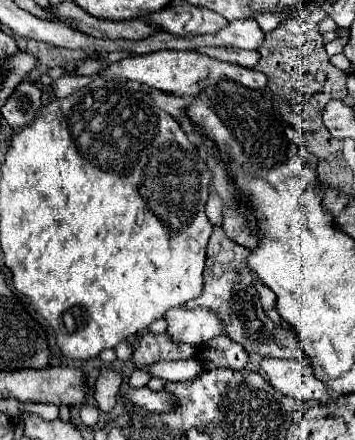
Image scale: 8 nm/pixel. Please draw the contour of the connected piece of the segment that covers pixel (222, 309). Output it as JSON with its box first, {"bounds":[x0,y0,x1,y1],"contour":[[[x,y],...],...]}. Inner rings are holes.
{"bounds":[186,225,304,359],"contour":[[[214,225],[212,237],[208,241],[206,251],[206,267],[204,267],[204,291],[200,297],[186,303],[188,309],[204,307],[208,311],[214,311],[224,321],[226,335],[244,345],[248,353],[258,353],[262,357],[280,357],[280,359],[298,359],[304,355],[302,345],[298,343],[298,335],[294,331],[286,331],[282,327],[276,327],[268,315],[262,311],[260,295],[254,287],[254,273],[250,273],[250,267],[246,259],[250,257],[250,249],[238,247],[232,239],[226,239],[226,233],[222,227]]]}

